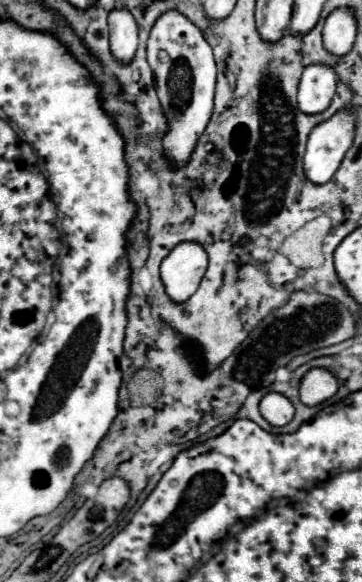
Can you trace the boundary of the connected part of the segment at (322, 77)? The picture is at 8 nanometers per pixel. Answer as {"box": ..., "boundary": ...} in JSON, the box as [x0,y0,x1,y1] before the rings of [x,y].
{"box":[298,65,336,115],"boundary":[[[310,65],[304,69],[298,87],[298,107],[302,113],[316,115],[330,107],[336,93],[336,73],[328,65]]]}

